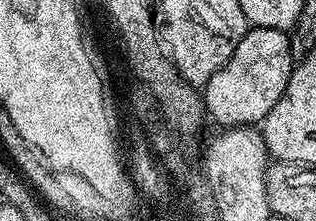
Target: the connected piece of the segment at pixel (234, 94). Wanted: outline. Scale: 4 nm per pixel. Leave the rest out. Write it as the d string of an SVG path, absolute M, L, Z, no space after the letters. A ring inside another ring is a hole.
M247 28L244 39L240 39L236 51L232 51L228 63L224 63L224 67L220 67L220 71L216 71L216 75L212 75L204 87L204 109L209 120L211 117L219 121L222 127L250 127L266 118L272 107L280 103L280 95L284 95L296 64L290 50L290 39L291 34L283 30Z

